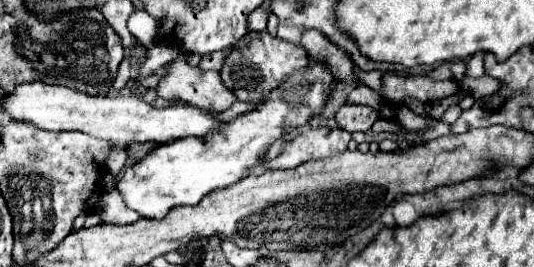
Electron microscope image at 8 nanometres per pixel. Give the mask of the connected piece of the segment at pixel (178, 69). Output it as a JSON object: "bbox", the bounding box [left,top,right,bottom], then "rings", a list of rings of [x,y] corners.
{"bbox":[155,55,235,111],"rings":[[[179,55],[167,65],[167,73],[159,79],[155,91],[167,101],[181,99],[211,111],[225,111],[235,101],[217,71],[201,71],[189,65],[187,55]]]}

